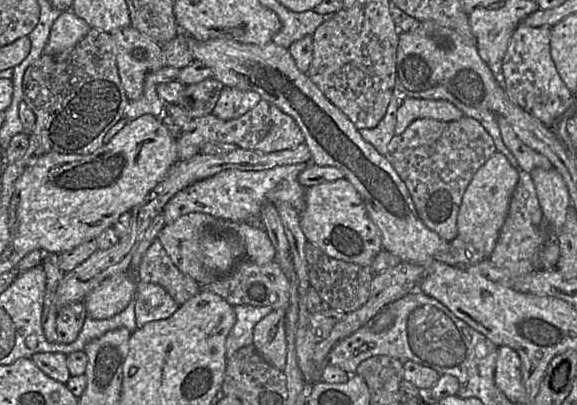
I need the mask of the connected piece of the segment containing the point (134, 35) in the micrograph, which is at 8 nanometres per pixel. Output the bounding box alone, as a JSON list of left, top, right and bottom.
[110,25,164,101]

